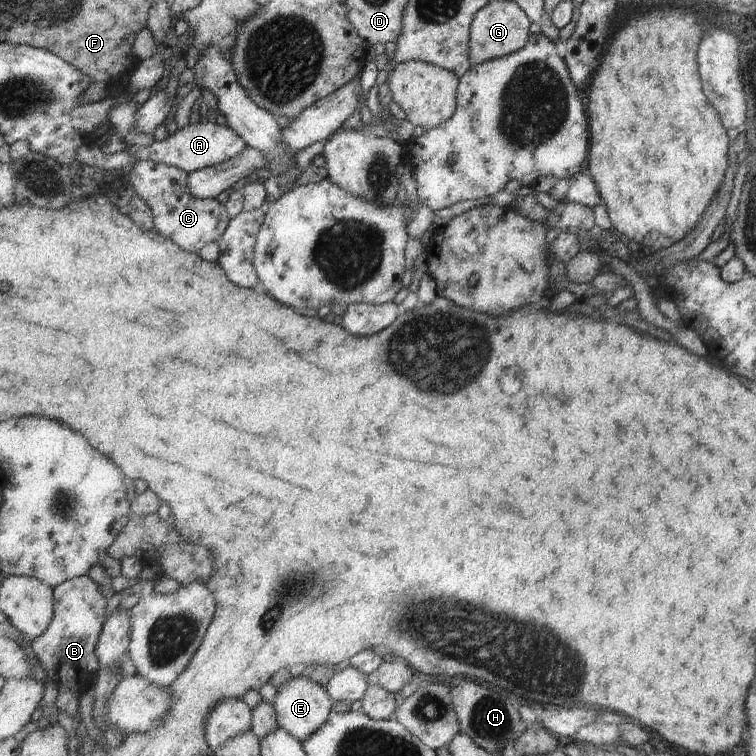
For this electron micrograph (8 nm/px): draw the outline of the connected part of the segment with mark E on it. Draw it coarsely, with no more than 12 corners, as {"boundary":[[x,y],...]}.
{"boundary":[[294,674],[277,688],[278,726],[302,743],[326,724],[327,687]]}

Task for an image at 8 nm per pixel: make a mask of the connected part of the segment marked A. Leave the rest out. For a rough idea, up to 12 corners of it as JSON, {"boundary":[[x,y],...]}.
{"boundary":[[195,117],[147,147],[129,148],[139,161],[194,173],[249,148],[227,124]]}

